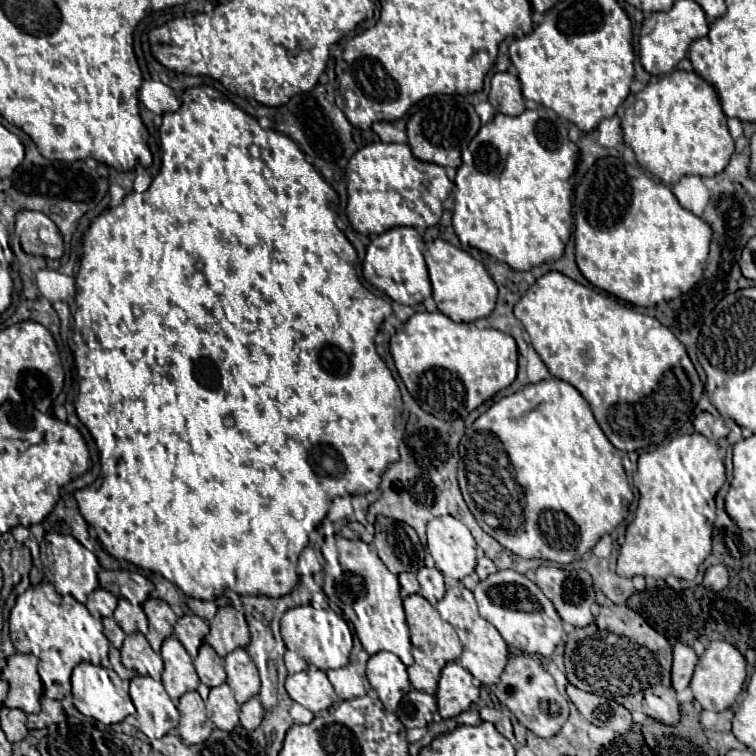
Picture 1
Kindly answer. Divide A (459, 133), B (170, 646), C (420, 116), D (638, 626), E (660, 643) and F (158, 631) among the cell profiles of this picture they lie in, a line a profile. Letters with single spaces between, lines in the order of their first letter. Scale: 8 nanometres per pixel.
A C
B
D E
F

